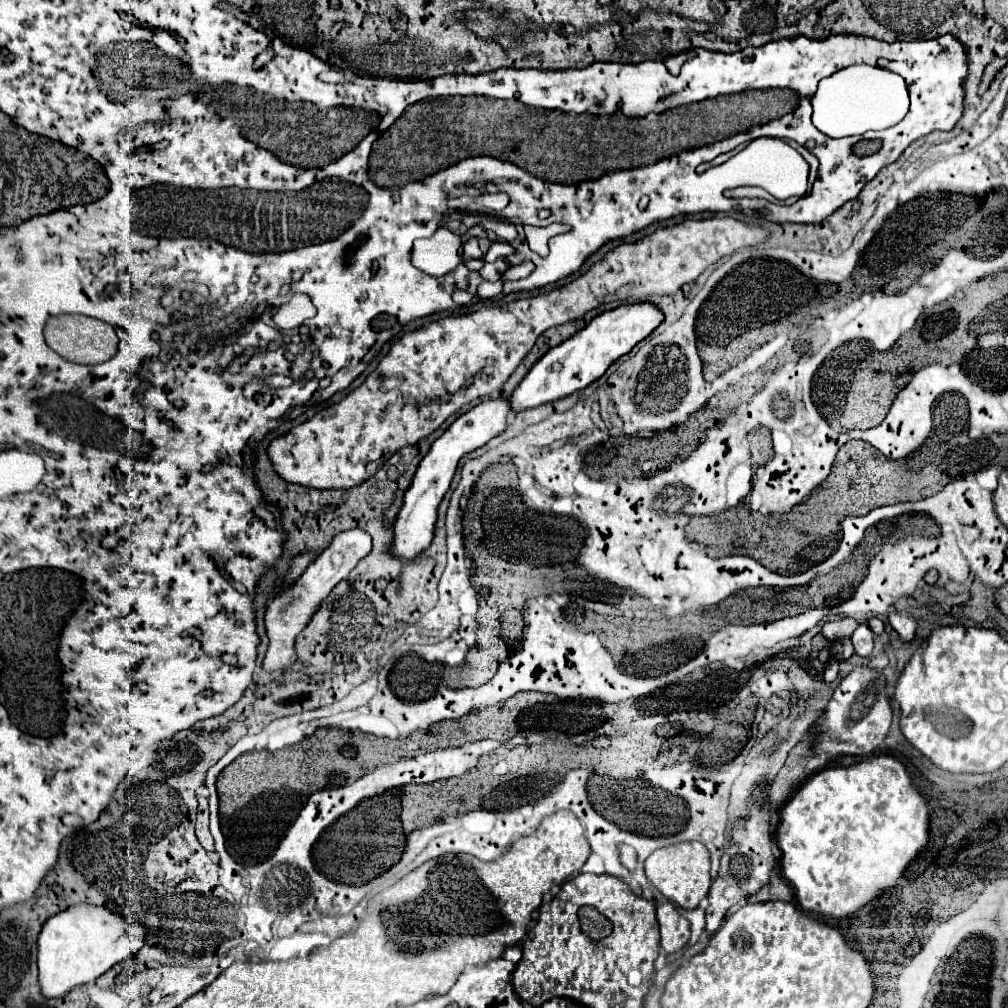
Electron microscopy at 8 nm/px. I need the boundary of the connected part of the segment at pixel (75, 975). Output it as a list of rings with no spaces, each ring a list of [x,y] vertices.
[[[70,906],[52,916],[38,938],[38,968],[40,986],[46,998],[60,998],[80,984],[94,984],[98,976],[114,964],[138,952],[146,942],[146,926],[130,918],[118,918],[100,906]]]

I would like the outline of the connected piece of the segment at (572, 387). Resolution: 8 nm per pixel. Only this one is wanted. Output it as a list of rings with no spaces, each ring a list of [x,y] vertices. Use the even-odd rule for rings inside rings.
[[[640,302],[640,304],[622,304],[614,310],[602,312],[600,316],[592,318],[590,324],[560,346],[548,350],[524,376],[524,380],[518,384],[518,388],[512,392],[510,402],[516,412],[522,412],[526,408],[534,408],[544,402],[554,402],[558,398],[564,398],[576,390],[586,388],[594,380],[598,380],[610,364],[614,364],[620,356],[628,354],[640,340],[644,340],[654,328],[658,328],[664,320],[662,310],[654,306],[652,302]]]

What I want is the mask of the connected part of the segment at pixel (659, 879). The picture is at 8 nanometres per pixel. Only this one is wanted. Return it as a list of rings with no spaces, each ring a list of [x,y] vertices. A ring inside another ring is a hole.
[[[680,842],[652,852],[646,860],[646,878],[658,888],[670,902],[682,906],[684,910],[698,908],[698,902],[708,894],[712,884],[710,878],[710,852],[700,842]]]

